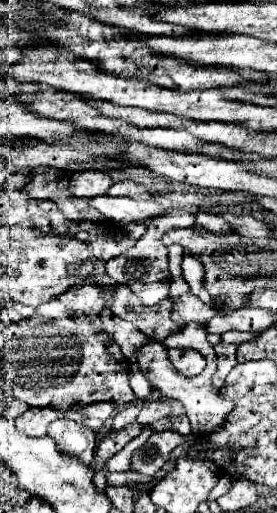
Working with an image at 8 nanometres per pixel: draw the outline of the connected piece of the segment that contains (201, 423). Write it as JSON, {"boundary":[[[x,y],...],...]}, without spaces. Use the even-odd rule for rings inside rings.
{"boundary":[[[148,340],[144,346],[140,346],[140,350],[136,350],[136,366],[140,368],[140,372],[144,374],[144,378],[152,384],[154,390],[158,390],[162,396],[172,398],[182,402],[182,406],[186,408],[186,414],[190,416],[190,424],[192,424],[192,432],[200,434],[200,432],[212,432],[214,428],[218,428],[218,424],[222,424],[222,420],[226,418],[226,414],[232,410],[232,402],[224,400],[216,388],[212,386],[212,376],[210,378],[202,378],[204,374],[212,374],[210,368],[206,368],[202,374],[194,376],[194,378],[186,378],[180,376],[172,362],[168,360],[168,352],[162,344]]]}

